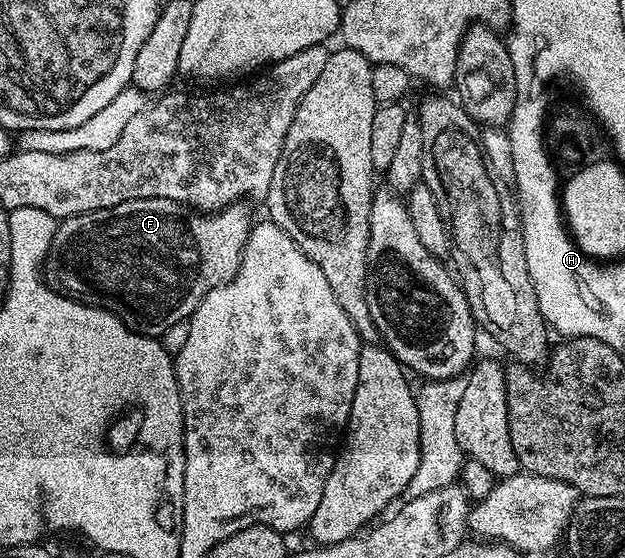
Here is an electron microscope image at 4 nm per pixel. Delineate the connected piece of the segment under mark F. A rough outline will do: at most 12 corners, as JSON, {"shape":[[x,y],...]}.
{"shape":[[249,204],[65,218],[46,283],[161,338],[236,275]]}

